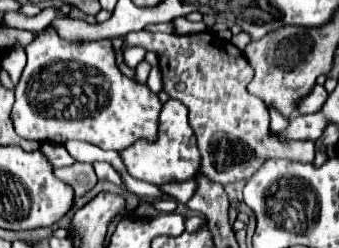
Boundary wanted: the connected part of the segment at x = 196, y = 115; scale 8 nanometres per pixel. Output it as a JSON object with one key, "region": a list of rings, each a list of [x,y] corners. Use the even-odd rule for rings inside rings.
{"region":[[[141,30],[125,36],[125,46],[127,45],[142,46],[157,54],[165,92],[189,108],[189,122],[199,140],[203,158],[199,170],[211,182],[219,182],[225,186],[231,182],[249,180],[255,168],[259,168],[269,158],[313,162],[313,142],[281,144],[279,138],[269,132],[269,112],[265,104],[257,96],[251,96],[247,92],[247,58],[231,42],[225,42],[209,32],[177,36]]]}

